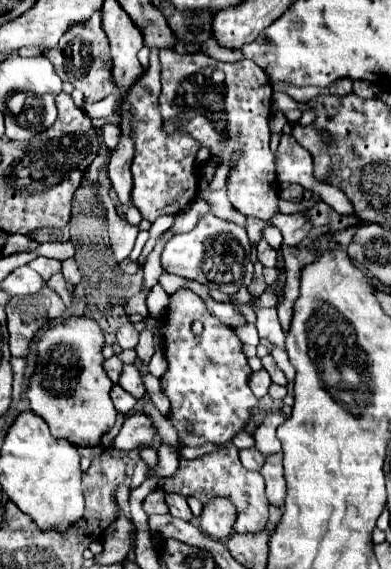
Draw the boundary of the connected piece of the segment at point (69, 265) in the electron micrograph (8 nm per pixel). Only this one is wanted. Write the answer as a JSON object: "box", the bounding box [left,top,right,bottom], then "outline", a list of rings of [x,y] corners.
{"box":[63,258,81,286],"outline":[[[73,258],[63,260],[63,276],[65,276],[67,284],[71,284],[71,286],[77,286],[77,284],[81,282],[81,274],[79,274],[77,264],[75,264],[75,260],[73,260]]]}

